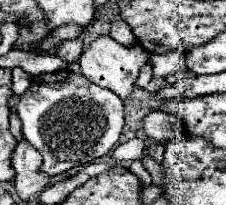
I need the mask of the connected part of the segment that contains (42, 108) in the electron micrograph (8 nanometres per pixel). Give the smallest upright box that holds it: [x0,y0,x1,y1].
[16,69,124,177]

